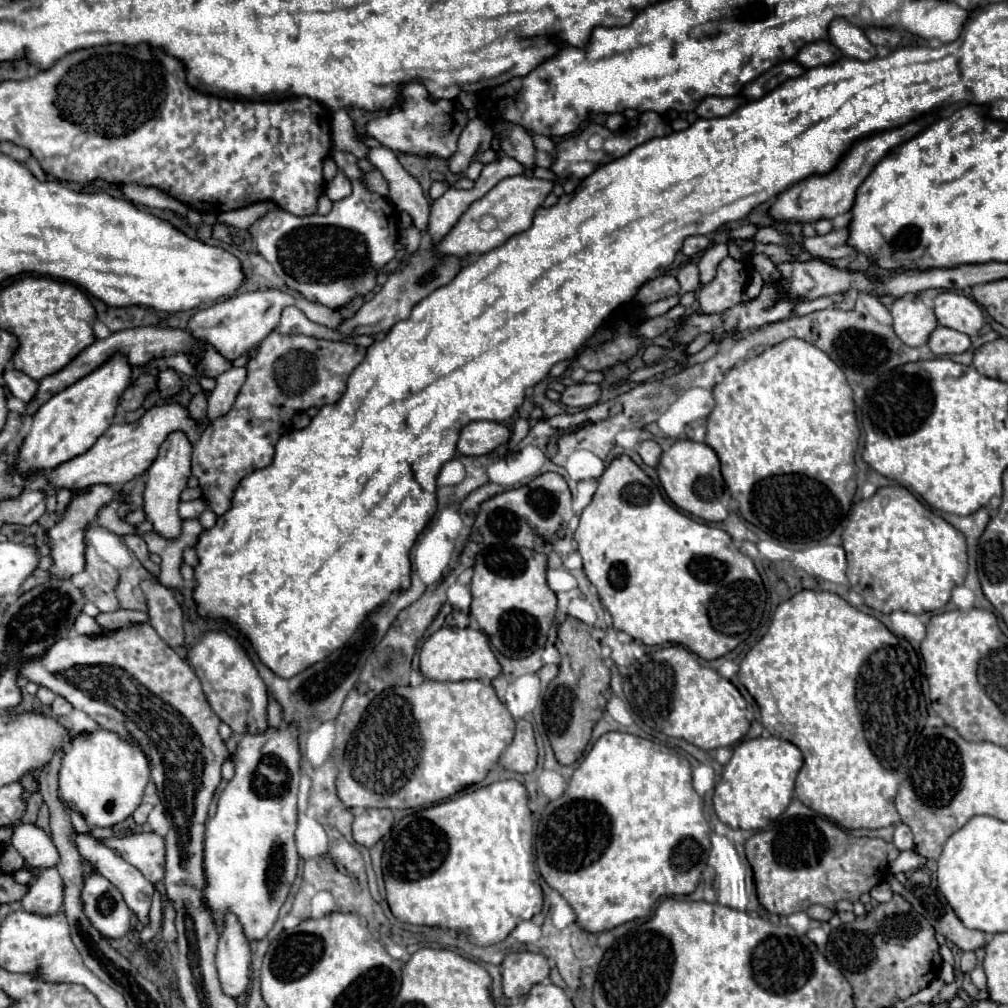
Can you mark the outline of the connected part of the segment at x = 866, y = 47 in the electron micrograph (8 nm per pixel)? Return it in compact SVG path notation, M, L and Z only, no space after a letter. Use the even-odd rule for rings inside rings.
M835 18L829 24L829 42L837 46L845 56L855 60L871 60L877 54L875 46L865 38L863 30L845 18Z

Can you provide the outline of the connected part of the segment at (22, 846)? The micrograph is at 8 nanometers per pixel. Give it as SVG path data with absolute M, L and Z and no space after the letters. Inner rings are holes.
M19 824L13 828L11 844L25 858L33 870L55 868L59 862L59 852L53 846L51 838L33 824Z

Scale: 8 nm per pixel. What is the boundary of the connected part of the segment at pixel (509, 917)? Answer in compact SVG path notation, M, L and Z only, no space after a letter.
M501 780L488 786L478 786L470 791L463 791L454 798L449 799L437 806L425 808L421 812L413 812L405 816L391 832L391 838L385 842L385 864L383 864L383 876L385 876L385 888L387 888L387 902L393 912L393 916L407 924L417 926L443 926L451 930L463 932L473 944L477 946L491 946L509 936L509 932L523 920L529 920L531 916L539 914L543 908L543 892L539 884L539 876L535 870L535 856L533 856L533 820L527 806L527 790L517 780Z

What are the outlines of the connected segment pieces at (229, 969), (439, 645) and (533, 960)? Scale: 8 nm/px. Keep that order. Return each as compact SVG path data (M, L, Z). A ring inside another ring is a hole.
M225 914L215 962L225 994L231 998L243 994L249 986L251 942L245 936L243 926L235 914Z
M443 626L425 640L419 654L419 664L421 674L429 680L493 680L501 672L501 666L489 648L487 636L475 628L461 630Z
M527 950L509 952L501 968L503 968L503 992L507 998L525 996L533 984L539 984L549 976L547 958L543 954Z

